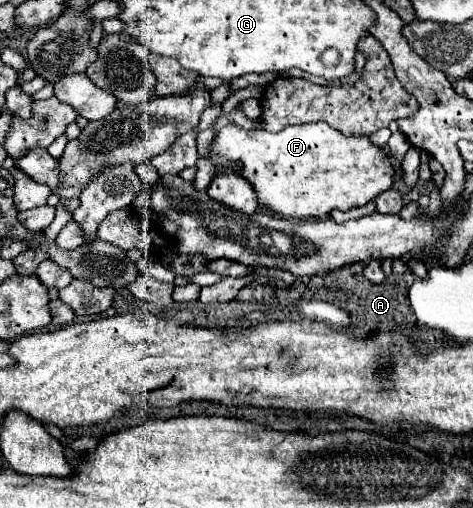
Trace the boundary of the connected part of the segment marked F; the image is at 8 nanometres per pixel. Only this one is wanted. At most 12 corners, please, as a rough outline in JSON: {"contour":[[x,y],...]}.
{"contour":[[327,123],[227,125],[209,161],[259,205],[323,219],[367,205],[397,171],[369,135]]}

